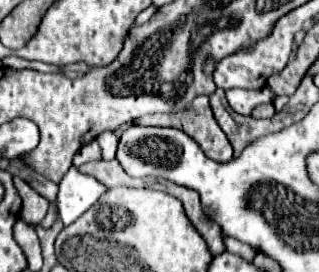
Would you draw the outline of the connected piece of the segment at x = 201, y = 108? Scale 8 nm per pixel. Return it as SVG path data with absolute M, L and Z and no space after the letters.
M197 96L187 114L177 112L177 114L141 116L135 120L135 124L183 130L193 140L197 140L197 144L207 154L207 158L213 158L217 162L229 162L233 158L233 148L213 118L213 112L209 106L209 96Z

